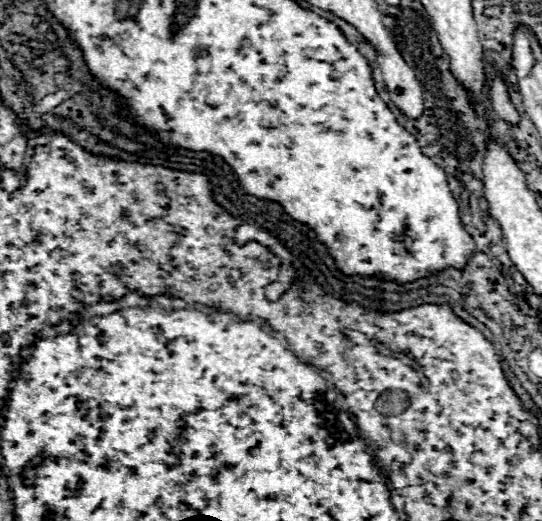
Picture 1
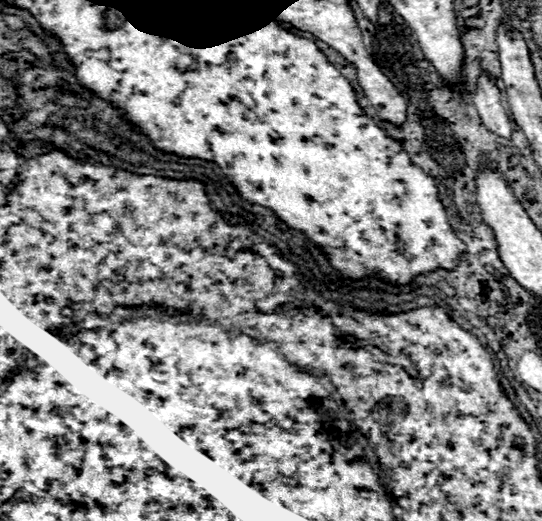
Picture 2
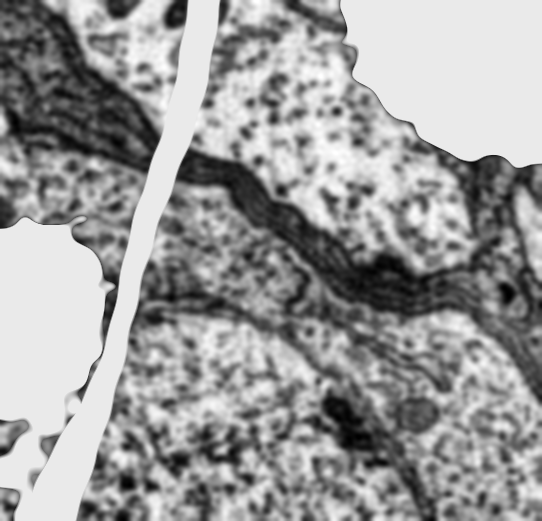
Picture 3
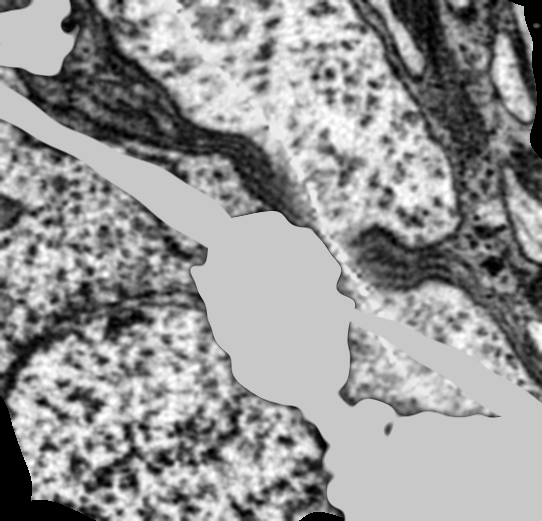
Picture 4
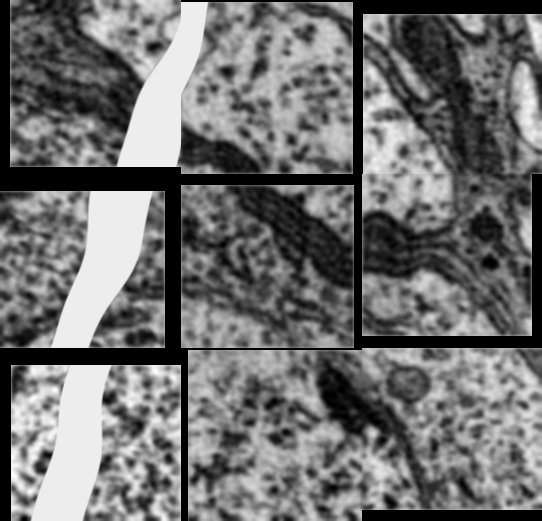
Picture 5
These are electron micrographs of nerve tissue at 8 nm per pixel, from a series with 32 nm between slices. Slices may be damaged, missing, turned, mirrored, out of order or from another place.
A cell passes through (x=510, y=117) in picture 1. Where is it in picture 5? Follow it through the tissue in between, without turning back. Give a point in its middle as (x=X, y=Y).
(x=526, y=106)

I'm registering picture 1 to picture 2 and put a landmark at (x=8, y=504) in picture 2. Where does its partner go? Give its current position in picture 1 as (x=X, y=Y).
(x=31, y=463)

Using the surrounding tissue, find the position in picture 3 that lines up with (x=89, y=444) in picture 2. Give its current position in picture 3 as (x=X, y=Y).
(x=135, y=421)

